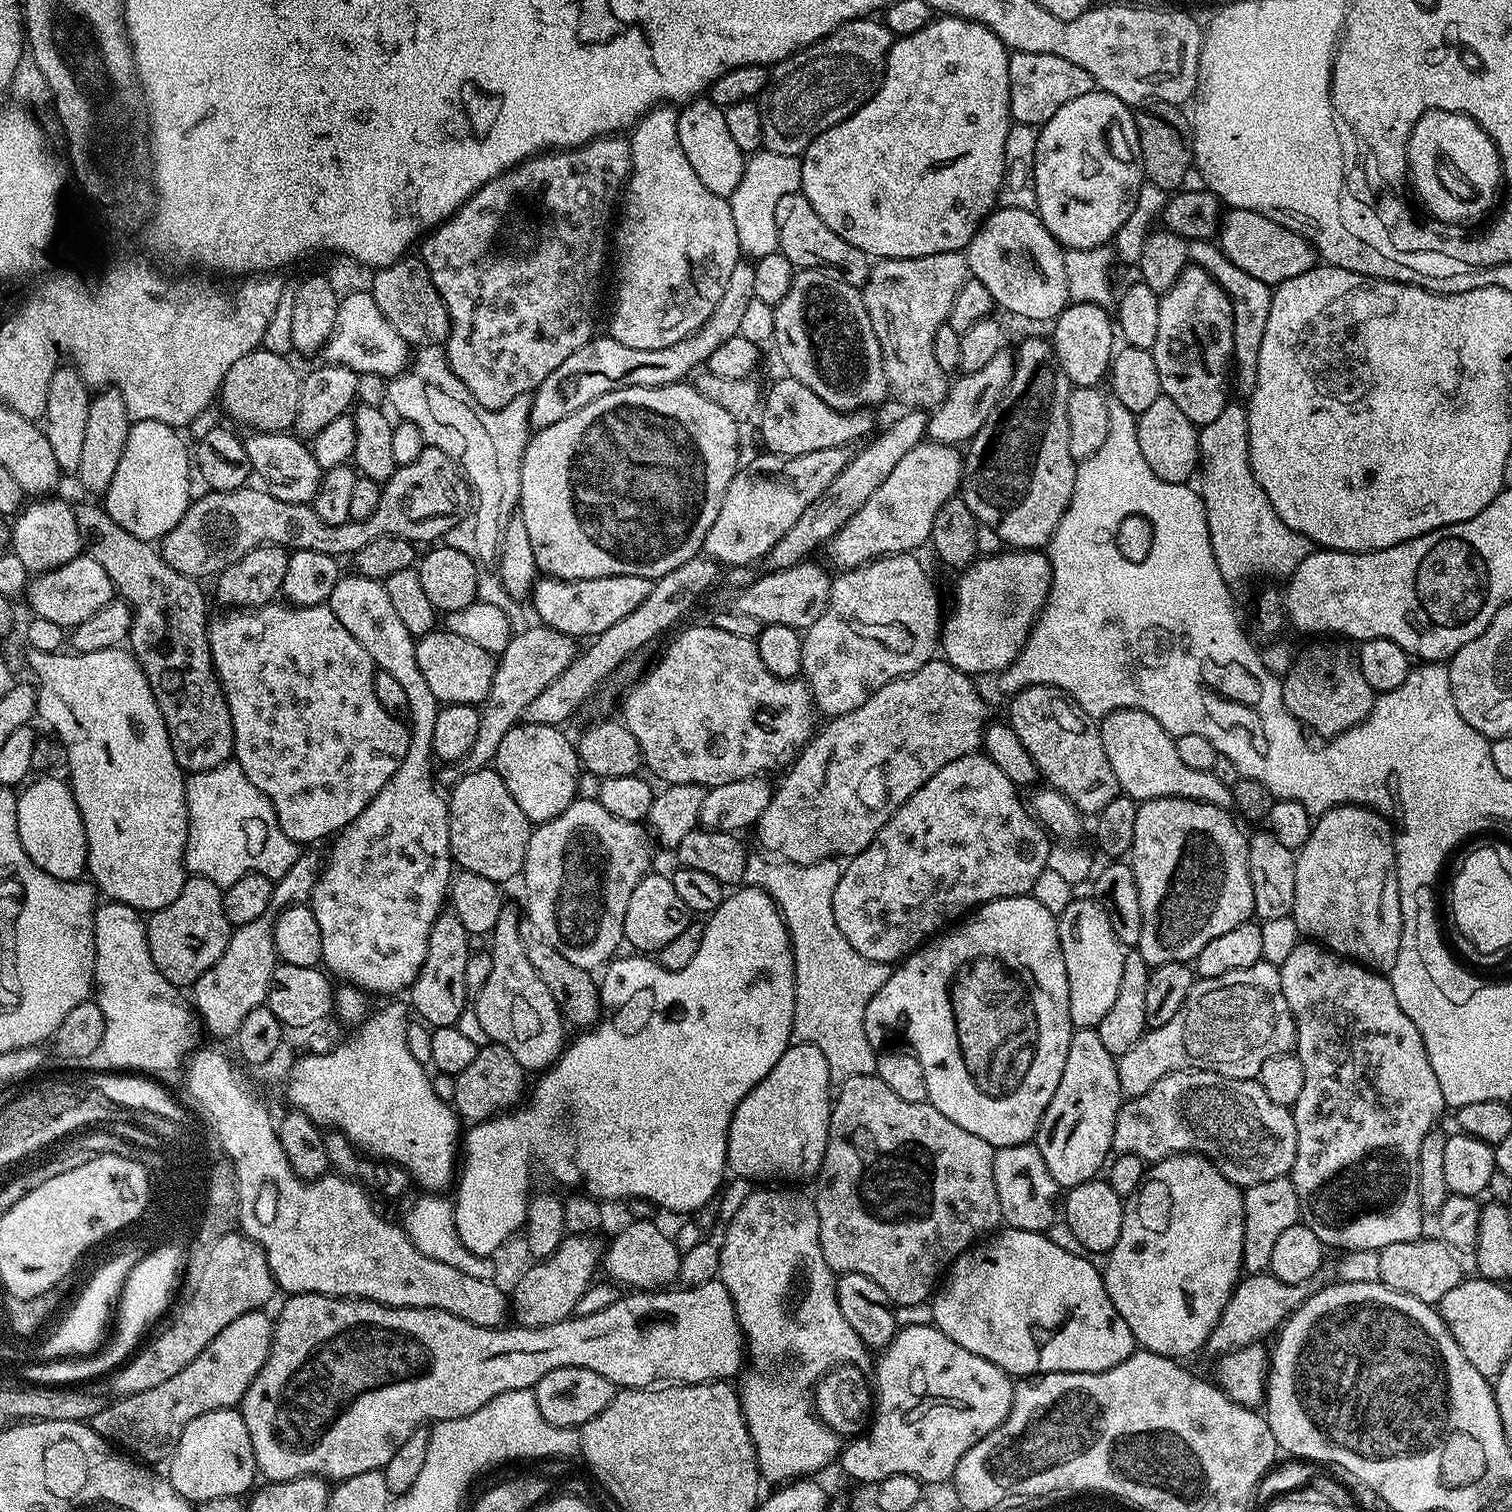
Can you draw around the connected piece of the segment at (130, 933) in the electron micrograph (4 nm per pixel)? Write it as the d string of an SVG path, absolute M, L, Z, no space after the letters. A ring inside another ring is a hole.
M104 902L97 907L96 910L96 925L94 926L94 938L96 939L96 974L94 977L94 1001L96 1002L97 1006L99 1006L102 1010L102 1016L105 1018L105 1036L104 1036L104 1043L102 1047L102 1055L104 1054L105 1058L109 1060L111 1067L116 1070L131 1070L133 1073L136 1074L160 1074L156 1072L172 1072L175 1070L176 1067L183 1065L185 1061L189 1059L191 1053L197 1051L201 1047L202 1041L200 1041L200 1032L202 1036L202 1025L194 1011L193 1005L189 1003L186 999L185 993L181 991L181 989L177 988L175 984L172 984L170 981L166 979L163 974L160 973L158 970L158 966L154 966L154 958L150 958L150 946L148 945L148 929L146 927L145 921L142 919L140 920L141 913L137 911L135 908L131 908L130 906L126 906L125 904L118 904L115 902Z

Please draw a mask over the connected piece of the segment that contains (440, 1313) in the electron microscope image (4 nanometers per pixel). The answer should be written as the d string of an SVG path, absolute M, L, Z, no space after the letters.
M715 1278L702 1285L694 1285L692 1287L680 1286L677 1292L668 1292L672 1290L632 1290L621 1300L616 1300L613 1304L608 1304L605 1308L600 1308L597 1312L588 1312L585 1316L581 1314L573 1314L567 1320L562 1322L554 1322L550 1326L542 1326L541 1328L525 1328L523 1326L512 1326L516 1328L508 1328L509 1326L501 1326L499 1328L483 1328L482 1326L474 1326L470 1322L466 1322L462 1318L454 1318L454 1314L446 1314L446 1310L438 1310L437 1308L391 1308L385 1304L379 1304L373 1300L358 1300L355 1298L345 1298L343 1296L327 1296L326 1294L298 1294L297 1296L289 1295L288 1300L280 1308L280 1313L275 1313L274 1327L272 1330L272 1345L268 1351L266 1362L262 1366L262 1370L258 1370L258 1374L254 1378L254 1382L250 1382L250 1386L246 1390L246 1394L240 1399L238 1411L242 1414L242 1418L246 1422L246 1430L250 1430L250 1442L254 1446L254 1458L256 1459L256 1467L259 1475L265 1481L274 1480L293 1480L299 1476L323 1476L329 1482L339 1482L346 1478L354 1478L354 1474L366 1474L367 1472L375 1472L382 1470L386 1466L386 1462L390 1462L390 1458L394 1458L394 1454L398 1450L398 1446L402 1446L402 1442L406 1442L406 1438L410 1438L410 1434L414 1434L414 1430L431 1425L433 1422L441 1420L453 1420L454 1418L462 1418L474 1414L474 1410L482 1410L482 1406L486 1406L486 1402L490 1402L494 1398L498 1398L498 1394L506 1394L514 1390L532 1390L535 1389L536 1383L542 1378L546 1378L546 1374L550 1374L550 1370L558 1370L559 1368L581 1368L582 1370L594 1370L594 1374L602 1374L602 1378L606 1378L617 1389L621 1388L652 1388L661 1382L668 1384L711 1384L713 1382L728 1382L745 1367L746 1361L746 1341L744 1332L740 1329L740 1323L736 1321L736 1311L734 1310L734 1302L730 1298L730 1294L726 1290L726 1286L720 1279Z

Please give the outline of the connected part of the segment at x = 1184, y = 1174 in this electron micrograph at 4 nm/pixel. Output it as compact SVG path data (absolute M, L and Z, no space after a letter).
M1181 1152L1175 1156L1168 1156L1164 1160L1155 1161L1147 1169L1144 1181L1138 1190L1124 1200L1124 1213L1122 1214L1122 1230L1118 1234L1118 1242L1108 1253L1108 1265L1103 1272L1106 1294L1110 1294L1110 1302L1114 1302L1114 1310L1126 1318L1126 1326L1134 1334L1137 1345L1145 1352L1153 1352L1159 1356L1184 1358L1191 1352L1196 1352L1205 1347L1226 1306L1232 1297L1232 1292L1242 1276L1244 1263L1242 1262L1242 1244L1244 1242L1244 1193L1236 1185L1231 1184L1219 1168L1204 1156L1197 1156L1194 1152Z

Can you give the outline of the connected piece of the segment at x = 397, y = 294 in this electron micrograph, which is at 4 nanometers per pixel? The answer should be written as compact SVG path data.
M401 258L390 266L379 269L370 285L374 302L378 302L378 310L402 334L402 338L410 346L423 346L425 344L443 345L448 339L448 332L452 323L448 317L446 306L432 284L430 274L426 270L423 260L419 258Z

